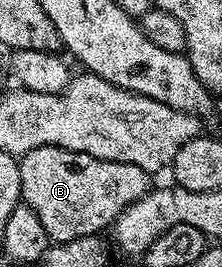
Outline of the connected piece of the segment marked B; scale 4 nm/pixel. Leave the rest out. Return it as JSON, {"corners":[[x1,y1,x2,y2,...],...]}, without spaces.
{"corners":[[65,147,30,149,30,153,19,156,19,161,22,177,20,197,23,206,38,213,38,221,42,221,42,229,46,229,52,243,69,243,87,235,100,235,103,227,104,230,111,228,127,207,147,195,150,190,149,172,138,169,138,165,95,159,86,153,68,151]]}

